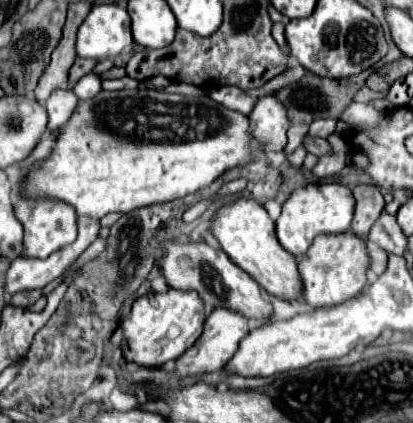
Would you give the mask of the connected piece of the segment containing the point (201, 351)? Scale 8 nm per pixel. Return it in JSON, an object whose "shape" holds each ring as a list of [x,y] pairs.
{"shape":[[[216,307],[210,313],[210,317],[206,319],[204,333],[200,335],[196,345],[192,345],[192,349],[188,349],[182,357],[176,359],[176,367],[174,367],[176,373],[178,375],[194,375],[194,373],[210,373],[210,371],[224,367],[230,361],[230,357],[236,353],[238,343],[248,333],[250,333],[250,325],[242,313],[236,313],[232,309],[226,309],[226,307]]]}

